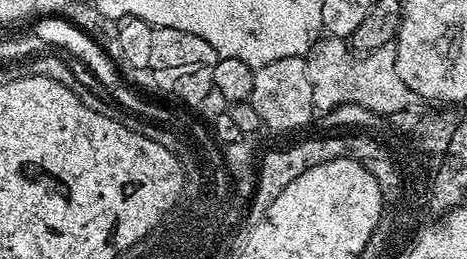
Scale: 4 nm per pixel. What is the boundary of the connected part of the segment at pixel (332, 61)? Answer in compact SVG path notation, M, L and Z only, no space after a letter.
M331 36L319 39L306 56L315 111L323 114L344 104L354 103L387 116L398 114L417 103L418 97L401 81L396 68L396 48L397 43L390 41L362 55L353 52L343 39Z

